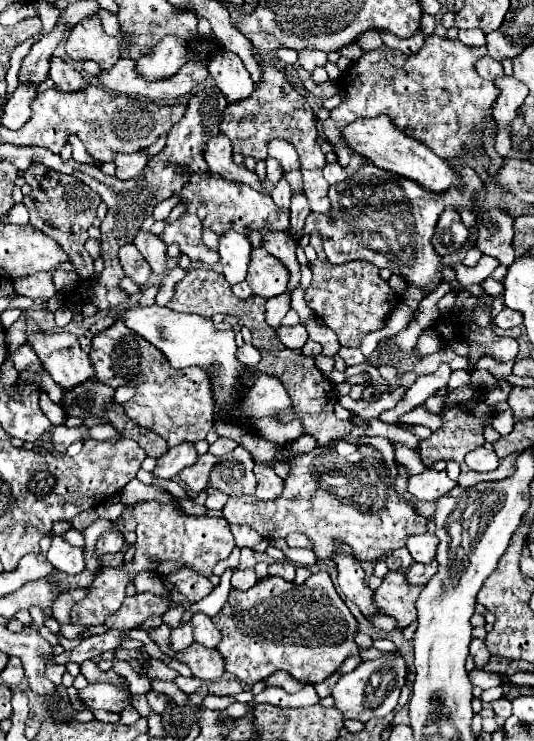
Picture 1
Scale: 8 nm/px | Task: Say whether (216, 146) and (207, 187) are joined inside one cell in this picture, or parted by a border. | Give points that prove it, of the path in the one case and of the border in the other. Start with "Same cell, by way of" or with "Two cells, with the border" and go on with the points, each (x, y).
Two cells, with the border (209, 173), (218, 174), (225, 178), (225, 180), (249, 185), (253, 190), (257, 190), (257, 192), (270, 195)

